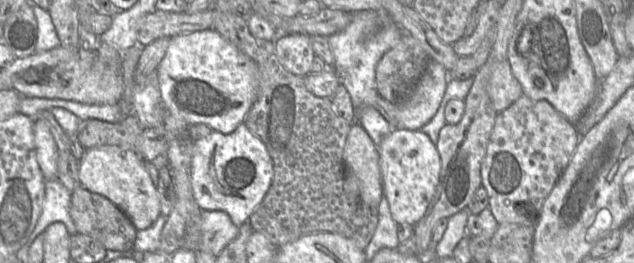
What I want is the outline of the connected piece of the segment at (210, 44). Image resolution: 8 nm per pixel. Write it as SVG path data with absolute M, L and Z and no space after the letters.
M214 29L173 36L156 69L165 108L190 124L204 123L224 134L232 133L258 95L255 62Z

